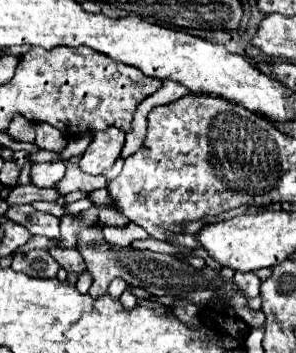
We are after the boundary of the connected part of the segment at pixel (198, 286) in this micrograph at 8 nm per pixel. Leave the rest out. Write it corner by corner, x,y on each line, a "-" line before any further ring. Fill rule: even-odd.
83,229
77,237
77,251
81,253
87,271
95,277
89,295
91,297
99,297
107,291
109,283
115,277
123,277
127,281
127,285
131,287
143,287
147,293
155,295
155,297
163,297
163,295
171,295
179,297
179,299
187,299
195,305
205,305
209,301
219,301
221,305
225,305
227,309
235,311
249,327
261,327
265,323
265,315
263,311
253,311
247,307
247,299
241,297
241,293
237,293
237,285
233,285
233,281
227,281
219,275
219,271
205,267
205,269
195,269
189,263
173,257
173,255
161,255
161,253
153,253
153,251
137,251
133,247
119,247
119,245
111,245
105,241
101,231
95,229

